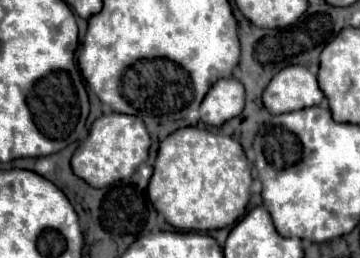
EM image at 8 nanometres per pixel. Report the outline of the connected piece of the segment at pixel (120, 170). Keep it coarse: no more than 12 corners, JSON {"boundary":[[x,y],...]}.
{"boundary":[[108,113],[72,155],[92,187],[134,175],[148,159],[140,117]]}

